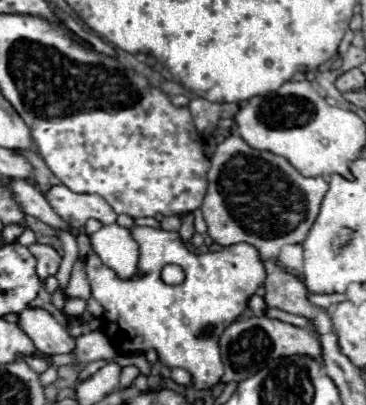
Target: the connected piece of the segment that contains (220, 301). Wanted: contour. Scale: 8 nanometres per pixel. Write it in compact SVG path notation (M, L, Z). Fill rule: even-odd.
M136 226L132 235L140 243L138 269L146 275L142 279L122 281L112 269L102 267L102 261L96 253L86 255L86 275L92 287L92 297L104 307L104 333L112 339L118 353L144 353L146 349L156 349L164 365L182 367L190 371L196 389L212 389L220 383L220 377L224 373L218 349L220 331L224 331L224 327L236 321L236 317L246 309L248 297L254 295L254 291L264 283L264 263L260 261L258 251L248 243L236 243L232 247L210 253L210 261L206 261L200 257L192 257L186 251L186 245L178 237L178 233L164 231L162 228ZM168 263L178 263L186 271L186 279L182 285L166 285L160 279L160 271ZM206 329L210 329L210 333L202 335Z

